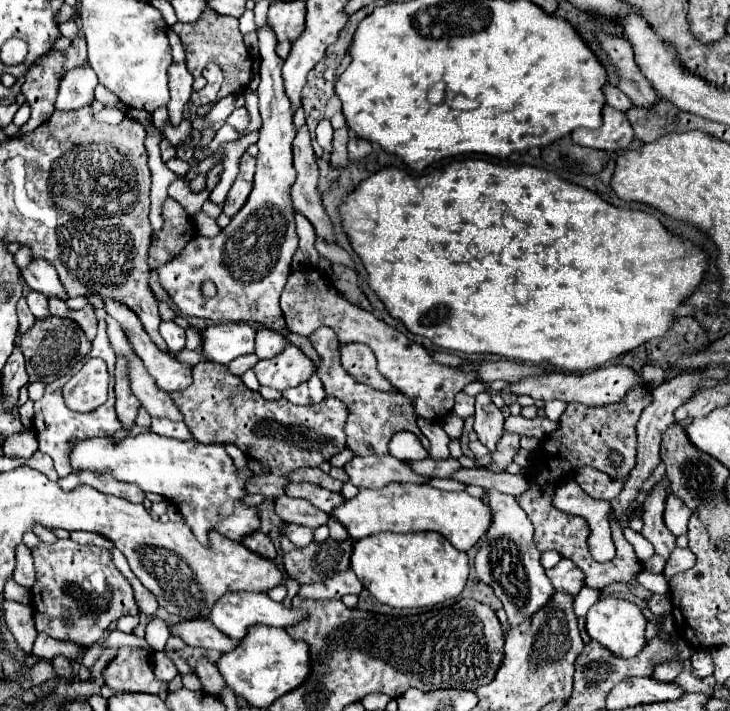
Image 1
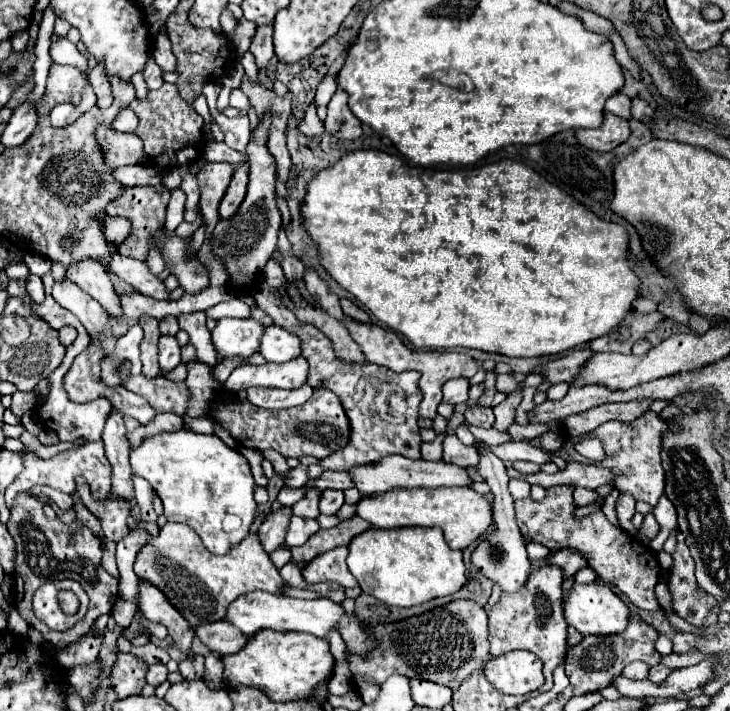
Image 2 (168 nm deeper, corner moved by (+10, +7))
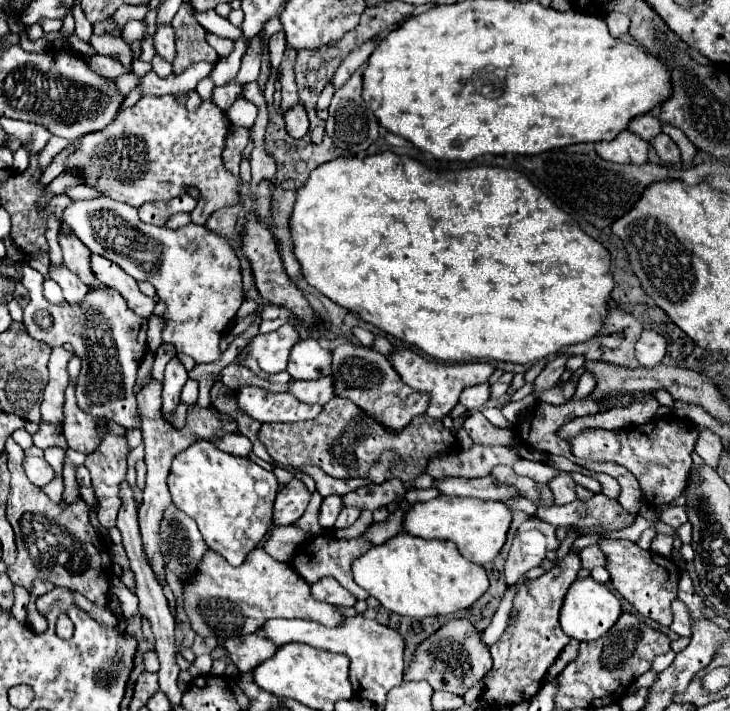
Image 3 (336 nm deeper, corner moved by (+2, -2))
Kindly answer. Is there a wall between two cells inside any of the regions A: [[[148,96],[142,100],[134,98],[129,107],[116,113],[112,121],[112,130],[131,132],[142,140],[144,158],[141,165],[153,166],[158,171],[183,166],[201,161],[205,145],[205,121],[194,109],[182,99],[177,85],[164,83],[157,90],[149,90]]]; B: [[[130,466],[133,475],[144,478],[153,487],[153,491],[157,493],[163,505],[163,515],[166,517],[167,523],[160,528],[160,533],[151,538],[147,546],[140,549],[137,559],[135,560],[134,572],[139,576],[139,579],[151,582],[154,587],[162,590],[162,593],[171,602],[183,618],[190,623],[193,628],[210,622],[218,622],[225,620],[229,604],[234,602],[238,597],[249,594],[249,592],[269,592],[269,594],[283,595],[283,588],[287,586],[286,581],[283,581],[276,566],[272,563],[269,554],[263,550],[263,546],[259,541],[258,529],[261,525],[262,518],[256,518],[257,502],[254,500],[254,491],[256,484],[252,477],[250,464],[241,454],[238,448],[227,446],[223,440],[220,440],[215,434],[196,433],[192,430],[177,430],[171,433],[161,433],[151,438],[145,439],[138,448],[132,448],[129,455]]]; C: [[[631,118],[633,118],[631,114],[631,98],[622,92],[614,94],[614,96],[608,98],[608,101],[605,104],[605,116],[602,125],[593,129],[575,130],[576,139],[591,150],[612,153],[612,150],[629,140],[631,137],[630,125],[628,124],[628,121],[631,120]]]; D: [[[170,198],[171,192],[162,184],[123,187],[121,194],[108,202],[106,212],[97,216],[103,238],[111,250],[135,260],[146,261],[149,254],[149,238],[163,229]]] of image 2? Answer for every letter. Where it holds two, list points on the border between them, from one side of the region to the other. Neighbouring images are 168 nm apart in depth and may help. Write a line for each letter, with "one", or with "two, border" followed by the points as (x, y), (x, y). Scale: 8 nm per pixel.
A: two, border (128, 107), (138, 120), (133, 132)
B: two, border (256, 518), (251, 530), (222, 554), (210, 551), (187, 525), (167, 523)
C: two, border (605, 112), (614, 113), (627, 121)
D: two, border (105, 212), (122, 215), (130, 223), (129, 236), (117, 250)

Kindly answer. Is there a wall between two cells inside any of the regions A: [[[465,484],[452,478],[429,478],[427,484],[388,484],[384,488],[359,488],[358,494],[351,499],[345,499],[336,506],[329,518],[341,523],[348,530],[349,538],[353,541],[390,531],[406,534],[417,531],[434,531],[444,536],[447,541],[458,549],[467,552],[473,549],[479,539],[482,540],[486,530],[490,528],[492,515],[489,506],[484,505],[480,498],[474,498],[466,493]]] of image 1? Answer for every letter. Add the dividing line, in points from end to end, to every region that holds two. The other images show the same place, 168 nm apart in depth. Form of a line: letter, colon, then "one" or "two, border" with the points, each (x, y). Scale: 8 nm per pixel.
A: two, border (426, 484), (448, 491), (463, 490)

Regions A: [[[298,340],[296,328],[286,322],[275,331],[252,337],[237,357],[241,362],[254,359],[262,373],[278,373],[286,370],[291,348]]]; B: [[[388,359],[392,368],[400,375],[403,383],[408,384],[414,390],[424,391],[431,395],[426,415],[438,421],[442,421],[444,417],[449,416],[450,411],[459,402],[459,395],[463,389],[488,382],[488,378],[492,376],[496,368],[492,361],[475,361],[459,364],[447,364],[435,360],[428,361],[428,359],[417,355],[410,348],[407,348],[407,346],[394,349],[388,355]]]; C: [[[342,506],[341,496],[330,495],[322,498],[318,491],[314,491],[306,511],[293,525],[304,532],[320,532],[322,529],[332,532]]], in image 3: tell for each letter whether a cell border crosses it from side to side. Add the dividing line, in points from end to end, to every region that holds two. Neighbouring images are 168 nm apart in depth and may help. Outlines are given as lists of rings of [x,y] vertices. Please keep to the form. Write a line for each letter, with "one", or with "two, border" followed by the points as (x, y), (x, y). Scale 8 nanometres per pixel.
A: one
B: one
C: two, border (323, 498), (319, 504), (317, 514), (318, 524), (322, 528)

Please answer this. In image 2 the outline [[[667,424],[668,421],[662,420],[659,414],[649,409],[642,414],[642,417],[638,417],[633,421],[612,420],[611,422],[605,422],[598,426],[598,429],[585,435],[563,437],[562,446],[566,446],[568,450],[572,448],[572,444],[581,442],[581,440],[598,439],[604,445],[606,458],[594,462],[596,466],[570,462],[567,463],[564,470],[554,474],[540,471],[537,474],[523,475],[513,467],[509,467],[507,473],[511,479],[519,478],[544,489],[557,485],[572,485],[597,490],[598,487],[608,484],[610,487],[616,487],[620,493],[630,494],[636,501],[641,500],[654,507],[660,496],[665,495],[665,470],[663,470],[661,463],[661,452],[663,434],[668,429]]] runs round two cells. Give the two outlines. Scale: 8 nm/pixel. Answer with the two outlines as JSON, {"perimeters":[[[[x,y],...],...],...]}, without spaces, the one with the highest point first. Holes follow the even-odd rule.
{"perimeters":[[[[648,409],[642,417],[633,421],[612,420],[601,424],[598,429],[585,435],[564,436],[562,446],[570,450],[572,444],[581,440],[598,439],[604,445],[606,458],[594,464],[612,472],[614,476],[612,485],[620,493],[630,494],[636,501],[641,500],[654,507],[660,496],[665,495],[665,470],[661,463],[661,452],[663,434],[668,429],[667,424],[668,421],[662,420],[659,414]]],[[[576,462],[567,463],[567,467],[564,470],[555,472],[554,474],[540,471],[537,474],[523,475],[518,473],[513,467],[509,467],[507,473],[511,479],[519,478],[531,485],[538,485],[544,489],[557,485],[572,485],[574,487],[597,490],[598,487],[605,484],[613,487],[612,482],[614,479],[612,472],[604,467]]]]}

